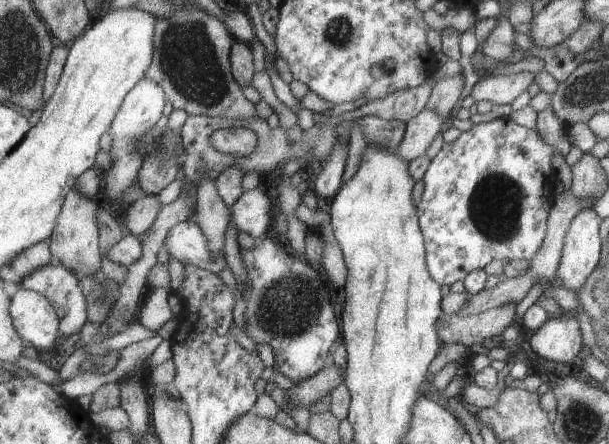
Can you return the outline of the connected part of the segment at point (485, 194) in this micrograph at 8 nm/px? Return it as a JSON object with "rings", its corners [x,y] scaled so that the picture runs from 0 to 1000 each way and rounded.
{"rings":[[[836,264],[814,266],[806,275],[783,279],[742,322],[729,322],[726,336],[706,360],[706,372],[693,401],[696,430],[691,455],[685,462],[690,507],[693,511],[701,554],[701,597],[709,624],[726,642],[745,642],[749,633],[765,628],[775,610],[796,606],[811,586],[847,588],[867,586],[872,590],[880,570],[887,570],[897,543],[900,491],[911,450],[911,421],[918,410],[913,383],[906,376],[906,354],[913,345],[913,333],[890,313],[890,304],[880,291],[870,291],[859,282],[851,282],[844,268]]]}

